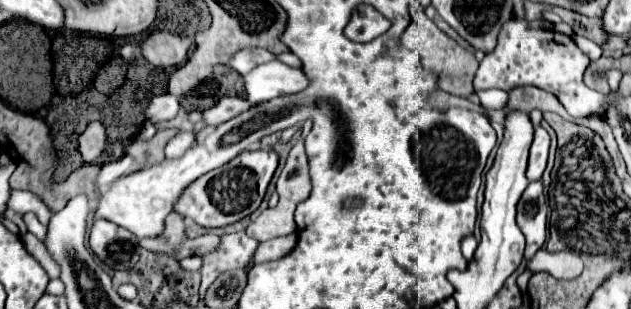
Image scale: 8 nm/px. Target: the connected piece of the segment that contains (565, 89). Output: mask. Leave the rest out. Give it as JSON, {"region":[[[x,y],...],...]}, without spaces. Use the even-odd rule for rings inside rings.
{"region":[[[510,19],[498,35],[496,49],[480,61],[474,87],[498,87],[508,91],[518,85],[534,85],[554,93],[572,117],[584,117],[596,113],[606,99],[602,93],[592,91],[582,83],[582,75],[588,63],[590,59],[574,45],[570,37],[546,29],[528,29],[528,23],[524,19]]]}

